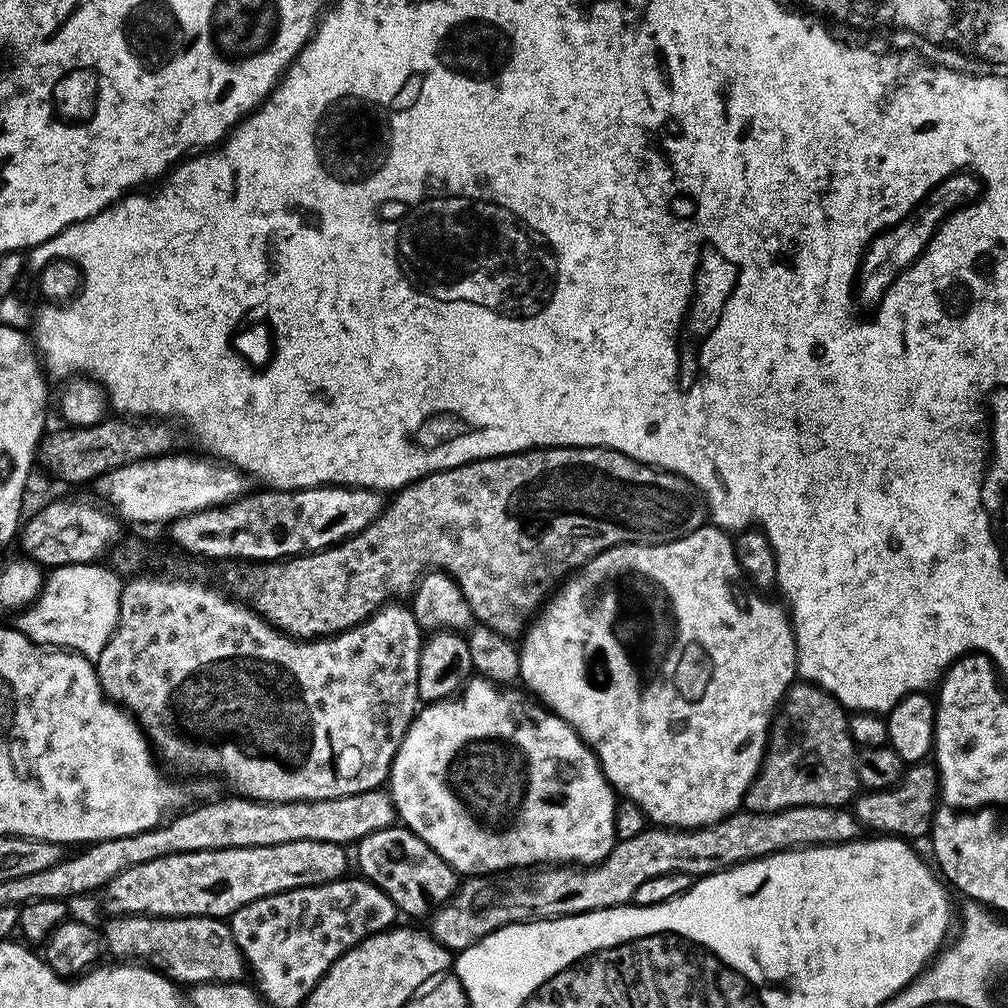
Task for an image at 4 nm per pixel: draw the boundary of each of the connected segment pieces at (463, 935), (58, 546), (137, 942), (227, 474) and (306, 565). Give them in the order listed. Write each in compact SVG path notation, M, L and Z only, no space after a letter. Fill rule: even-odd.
M798 806L770 814L737 810L717 824L691 830L649 826L638 838L619 841L603 862L591 866L533 866L511 869L510 874L468 876L465 884L463 881L457 887L456 895L431 913L430 934L449 950L469 948L507 924L529 924L532 920L552 920L555 916L627 905L634 890L646 878L658 878L658 874L687 872L693 878L711 876L745 860L793 848L848 844L861 832L862 825L844 806Z
M52 500L32 517L23 521L18 532L18 545L25 557L45 569L61 568L67 564L95 564L103 561L121 539L121 521L103 503L91 504L88 500Z
M114 916L102 924L102 944L120 962L143 962L177 985L234 984L245 979L244 955L232 933L231 923L218 916Z
M169 454L155 456L153 460L130 462L118 470L110 470L94 481L94 489L101 501L121 521L132 524L164 524L177 520L180 516L198 510L212 508L216 504L229 504L245 495L245 473L231 464L217 462L203 455L180 456Z
M533 448L526 452L515 452L509 456L491 456L489 460L475 460L457 468L432 472L429 476L424 476L399 489L385 503L382 514L378 514L378 518L374 518L374 522L366 526L366 530L351 536L349 540L344 540L333 548L323 548L320 552L307 552L304 556L289 556L286 560L248 562L241 567L244 568L241 572L236 569L239 567L229 567L232 569L228 572L228 584L232 587L230 592L235 599L247 604L257 616L264 617L273 628L279 628L287 636L294 636L297 640L314 640L322 636L334 636L337 632L353 628L355 624L367 620L369 616L389 603L390 598L411 597L425 572L429 570L446 572L460 583L460 588L472 607L473 617L479 623L487 625L498 634L516 638L527 629L541 605L553 595L557 585L599 552L619 544L665 544L705 527L708 519L708 506L703 496L689 480L676 476L673 472L654 468L650 464L640 464L634 458L613 448Z

